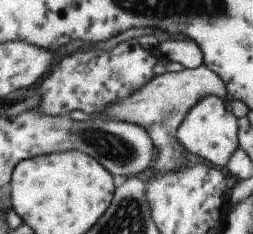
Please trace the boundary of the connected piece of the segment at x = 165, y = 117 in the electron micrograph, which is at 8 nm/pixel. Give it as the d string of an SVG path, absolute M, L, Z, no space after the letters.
M204 65L195 69L183 68L178 72L165 72L154 76L141 89L137 89L133 95L125 97L125 99L117 99L115 103L107 105L100 115L103 118L113 118L141 125L147 131L147 135L149 135L154 147L157 148L158 154L153 167L149 167L149 169L153 169L147 178L149 181L149 177L155 173L169 173L169 171L175 171L179 167L185 167L187 151L177 143L175 130L181 123L181 119L185 117L185 113L199 99L203 99L207 95L215 95L222 100L226 97L226 89L221 78Z

